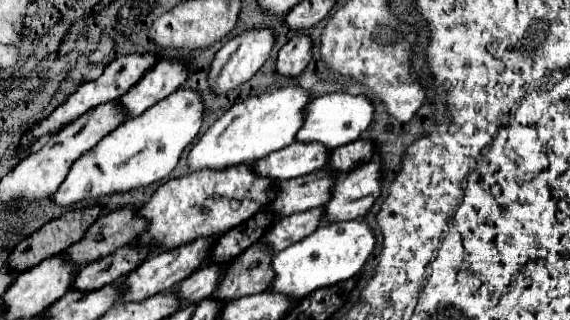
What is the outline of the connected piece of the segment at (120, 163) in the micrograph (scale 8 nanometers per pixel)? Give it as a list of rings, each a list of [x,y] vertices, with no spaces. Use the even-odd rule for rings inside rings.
[[[178,88],[144,114],[124,120],[116,130],[104,136],[92,150],[80,156],[58,192],[52,196],[56,206],[72,206],[80,200],[110,196],[116,192],[130,192],[140,186],[148,186],[162,178],[168,178],[176,168],[182,150],[194,140],[202,124],[202,100],[200,94],[188,88]]]

